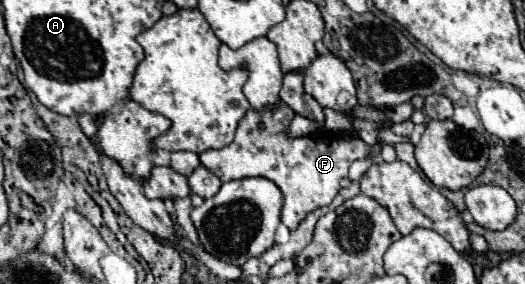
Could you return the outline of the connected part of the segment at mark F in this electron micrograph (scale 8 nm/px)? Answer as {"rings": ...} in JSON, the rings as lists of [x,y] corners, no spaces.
{"rings":[[[283,104],[279,112],[271,112],[271,124],[267,124],[267,132],[259,132],[259,128],[255,128],[255,120],[259,120],[259,116],[249,110],[235,132],[235,140],[227,148],[203,152],[203,156],[199,156],[201,164],[215,172],[223,182],[249,176],[263,176],[273,180],[285,198],[281,222],[289,230],[295,230],[301,220],[315,208],[331,204],[341,188],[341,180],[347,178],[349,166],[355,160],[367,158],[371,152],[371,146],[363,144],[363,140],[353,134],[335,138],[287,138],[285,128],[293,116],[295,112]]]}

